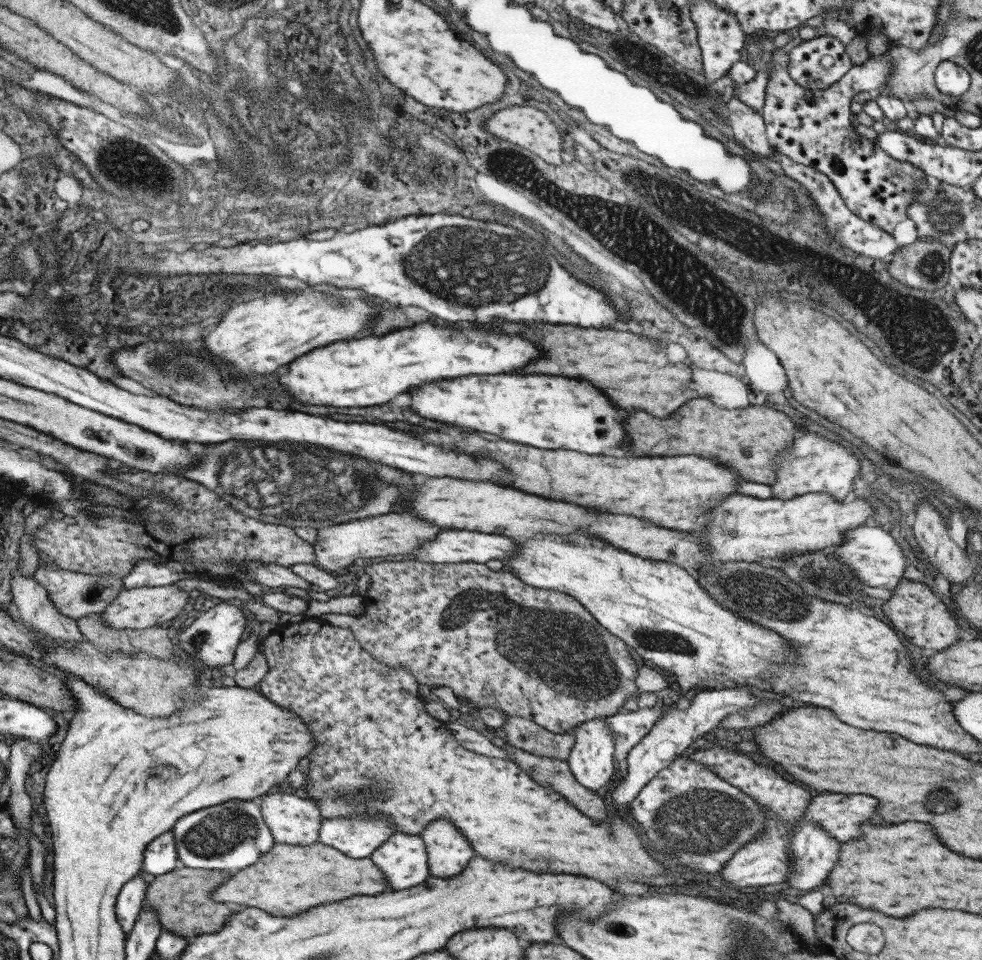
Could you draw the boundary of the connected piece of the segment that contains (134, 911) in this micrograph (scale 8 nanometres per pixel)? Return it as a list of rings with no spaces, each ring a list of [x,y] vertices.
[[[139,875],[125,882],[120,889],[116,905],[114,905],[114,914],[116,914],[116,920],[122,926],[126,937],[134,928],[134,924],[143,910],[146,889],[148,889],[148,882]]]

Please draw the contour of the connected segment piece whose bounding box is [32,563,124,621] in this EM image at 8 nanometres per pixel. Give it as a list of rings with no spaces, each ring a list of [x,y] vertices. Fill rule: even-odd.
[[[55,563],[39,566],[32,576],[33,580],[45,589],[48,599],[60,610],[60,614],[75,621],[96,614],[96,612],[102,612],[124,590],[123,580],[120,576],[114,576],[114,574],[93,576],[92,574],[72,572],[66,568],[58,568]]]

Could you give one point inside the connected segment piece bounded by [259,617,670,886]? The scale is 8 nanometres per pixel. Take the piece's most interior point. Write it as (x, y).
(377, 751)

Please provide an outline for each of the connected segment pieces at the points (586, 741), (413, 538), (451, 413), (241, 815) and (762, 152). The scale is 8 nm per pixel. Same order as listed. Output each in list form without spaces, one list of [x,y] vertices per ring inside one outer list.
[[[606,717],[584,720],[574,728],[574,746],[572,747],[567,763],[574,774],[574,778],[586,788],[596,793],[614,774],[614,736],[606,722]]]
[[[382,514],[381,516],[369,516],[369,518],[352,519],[349,522],[342,522],[341,524],[334,524],[327,528],[320,528],[317,530],[315,544],[313,544],[314,562],[313,565],[320,570],[325,571],[338,571],[342,568],[350,566],[355,560],[363,558],[378,558],[395,555],[408,555],[414,554],[415,550],[425,544],[431,542],[437,532],[441,532],[439,527],[424,523],[423,520],[414,517],[413,515],[396,514]]]
[[[498,374],[498,376],[464,376],[464,378],[448,378],[440,382],[426,382],[418,388],[410,388],[410,406],[412,410],[428,420],[454,424],[472,428],[478,432],[494,434],[504,440],[544,448],[544,450],[576,450],[586,454],[612,454],[618,450],[618,444],[626,444],[624,426],[620,426],[620,418],[624,412],[618,410],[604,398],[596,388],[586,382],[576,382],[568,378],[548,378],[548,376],[518,376],[518,374]]]
[[[230,800],[198,810],[180,818],[171,830],[180,863],[188,868],[235,872],[254,864],[262,853],[276,845],[260,806],[254,801]]]
[[[733,96],[727,104],[727,118],[732,126],[734,138],[744,148],[766,158],[772,158],[776,153],[768,142],[765,123],[760,112],[754,111],[740,98]]]

